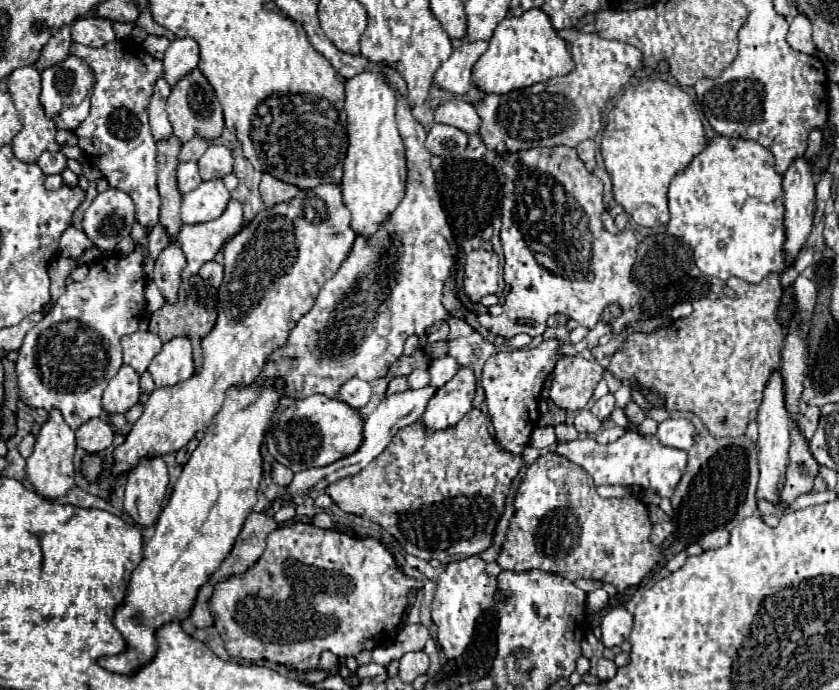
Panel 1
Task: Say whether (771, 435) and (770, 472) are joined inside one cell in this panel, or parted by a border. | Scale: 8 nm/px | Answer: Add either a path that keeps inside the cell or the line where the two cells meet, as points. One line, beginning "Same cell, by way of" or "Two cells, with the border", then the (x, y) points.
Same cell, by way of (769, 453)

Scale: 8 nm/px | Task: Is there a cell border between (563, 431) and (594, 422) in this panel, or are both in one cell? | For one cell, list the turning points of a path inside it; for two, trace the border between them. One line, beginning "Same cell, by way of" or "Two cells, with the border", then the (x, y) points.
Two cells, with the border (571, 422), (577, 429), (577, 432), (579, 432), (581, 437)

